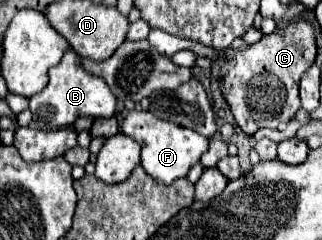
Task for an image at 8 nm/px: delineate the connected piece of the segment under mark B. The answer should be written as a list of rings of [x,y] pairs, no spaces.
[[[67,49],[61,63],[49,71],[47,87],[37,95],[29,97],[29,111],[33,113],[33,127],[37,129],[69,127],[79,117],[111,117],[115,115],[115,105],[117,99],[107,87],[107,83],[103,83],[103,79],[99,79],[97,75],[87,73],[81,67],[81,57],[73,49]]]

